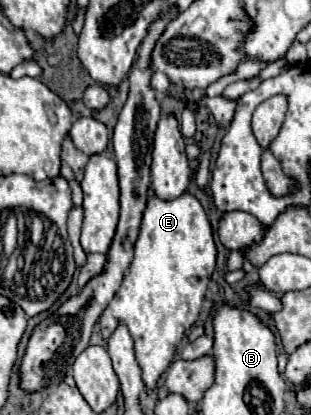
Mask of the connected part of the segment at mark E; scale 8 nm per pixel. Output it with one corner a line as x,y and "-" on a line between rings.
188,192
172,202
150,198
144,210
132,266
102,314
102,318
114,318
118,324
128,326
134,338
136,360
142,368
144,392
156,388
178,344
198,320
214,266
216,246
200,202

